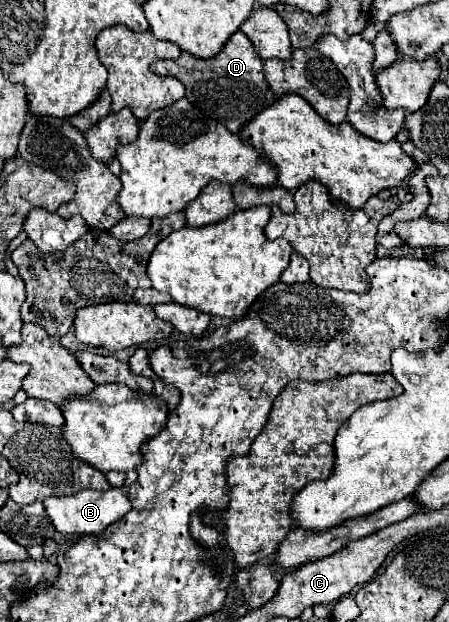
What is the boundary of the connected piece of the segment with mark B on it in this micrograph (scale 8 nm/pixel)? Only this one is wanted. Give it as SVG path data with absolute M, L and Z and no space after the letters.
M109 488L109 490L81 490L73 496L49 496L43 500L45 512L51 518L53 526L63 534L101 534L109 524L121 520L129 510L131 502L127 494L121 488Z

